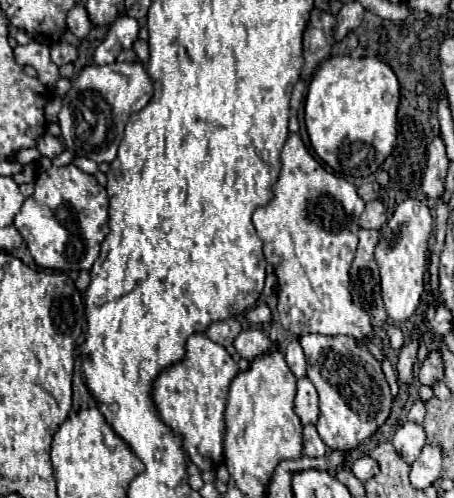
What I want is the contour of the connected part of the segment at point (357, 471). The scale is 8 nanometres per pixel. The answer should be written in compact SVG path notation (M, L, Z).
M360 457L354 461L352 465L352 473L360 479L360 481L368 481L370 477L374 477L378 473L378 465L372 457Z

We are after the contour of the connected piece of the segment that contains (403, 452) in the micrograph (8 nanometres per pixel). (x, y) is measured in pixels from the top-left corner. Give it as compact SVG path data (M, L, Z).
M406 421L404 425L400 425L394 433L392 445L396 449L396 453L408 463L412 465L416 461L416 457L420 455L422 447L426 445L426 433L424 427L412 421Z

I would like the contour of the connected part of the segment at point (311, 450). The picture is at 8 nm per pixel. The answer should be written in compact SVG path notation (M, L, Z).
M306 425L304 427L304 455L308 455L308 457L324 457L326 449L328 447L320 439L316 427L314 425Z

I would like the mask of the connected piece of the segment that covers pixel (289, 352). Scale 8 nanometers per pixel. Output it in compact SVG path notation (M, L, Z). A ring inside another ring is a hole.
M292 341L286 347L286 363L296 379L306 375L306 359L304 359L304 353L302 353L302 347L298 345L298 341Z

